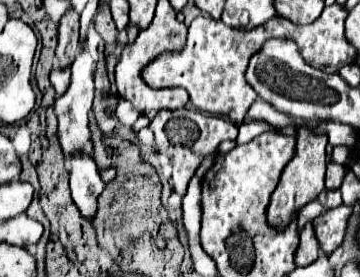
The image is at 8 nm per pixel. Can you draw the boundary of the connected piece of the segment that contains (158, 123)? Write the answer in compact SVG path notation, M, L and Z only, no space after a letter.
M180 108L180 110L160 110L148 124L148 128L154 132L154 148L158 154L166 154L172 164L172 188L180 196L186 194L186 186L190 178L196 174L198 166L206 158L206 154L214 154L216 146L222 140L236 140L238 128L230 120L208 116L200 110L192 108Z

